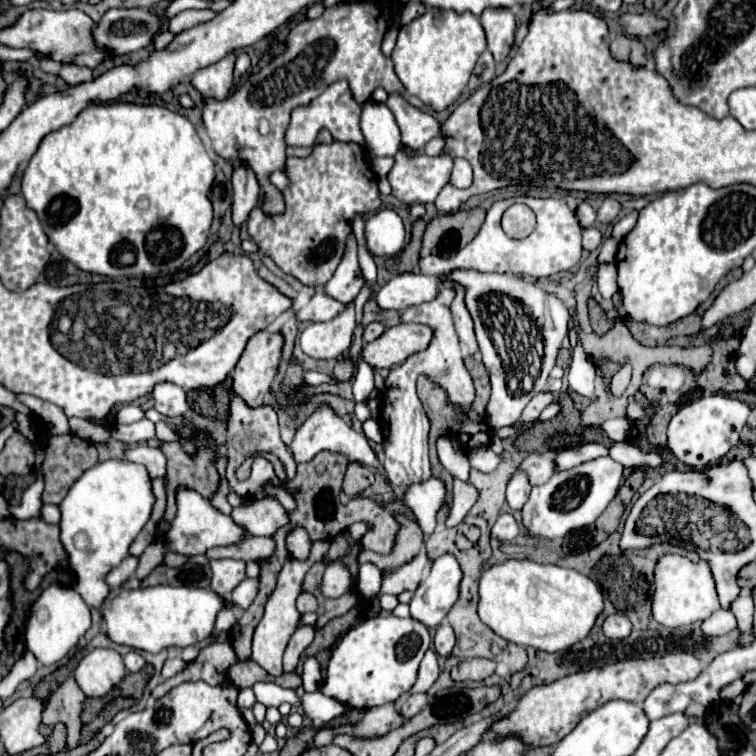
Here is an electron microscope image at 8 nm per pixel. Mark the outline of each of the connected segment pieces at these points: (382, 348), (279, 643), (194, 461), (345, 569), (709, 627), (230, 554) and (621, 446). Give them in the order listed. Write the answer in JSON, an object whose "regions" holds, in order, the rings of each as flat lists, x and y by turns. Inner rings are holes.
{"regions":[[[400,323,390,327,376,341,364,345,364,359,376,369,390,369,404,363,412,353,428,347,432,341,432,329,420,323]],[[316,541,316,543,312,543,312,551,310,551,310,557,306,561,290,559,290,561,284,563,284,567,282,567,282,571,278,575,278,585,276,585,274,593,270,595,270,599,266,603,264,617,262,617,262,621,256,627,254,643,252,643,252,661,256,661,260,667,264,667,270,675,282,675,282,653,284,653,284,649,288,645,290,635,296,631,298,619,300,619,300,613,296,609,296,597,302,591,300,589,302,587,302,579,304,579,306,571,316,561,324,561,324,557,328,555,328,549,330,549,330,541]],[[198,437,196,441,202,443,204,447,194,457,186,455,178,443,162,445,162,451,168,459,166,477,168,477,168,487,170,487,168,509,164,515,166,527,170,527,176,515,176,485,188,485,188,489,196,489,196,493,200,493,204,499,210,499,220,485,220,475,212,467,212,451,206,447,206,441]],[[340,559,326,567,320,591,324,593,324,597,336,599,348,593,348,589,352,589,352,583,354,583,354,575,350,573,350,567]],[[720,609,712,617,702,621,702,633,706,637,720,637,730,633,732,629,736,629,736,617,726,609]],[[248,535,238,545,216,547,206,555,210,559,238,559,238,561,258,561,270,557,275,552,275,542,271,537]],[[618,441,610,447,610,457,624,467,640,467,640,465,658,467,658,465,662,465,662,457,656,451,642,453,638,447,628,445,624,441]]]}

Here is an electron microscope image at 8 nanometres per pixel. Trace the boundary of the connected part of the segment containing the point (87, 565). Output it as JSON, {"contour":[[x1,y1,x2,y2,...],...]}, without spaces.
{"contour":[[108,459,90,467,68,491,60,503,60,539,70,557,70,567,76,573,76,591,86,605,102,611,104,599,110,593,104,577,110,569,128,557,128,547,148,523,152,505,156,503,152,491,152,477,144,465,128,459]]}

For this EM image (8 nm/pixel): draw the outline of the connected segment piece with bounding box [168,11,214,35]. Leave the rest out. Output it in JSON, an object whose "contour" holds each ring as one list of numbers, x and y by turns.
{"contour":[[182,11,182,13,178,13,176,17,170,19,168,29,176,35,176,33,182,33,182,31,186,31,186,29,198,25,198,23,210,21,212,17,214,17,212,11,202,11,202,13,186,13,186,11]]}

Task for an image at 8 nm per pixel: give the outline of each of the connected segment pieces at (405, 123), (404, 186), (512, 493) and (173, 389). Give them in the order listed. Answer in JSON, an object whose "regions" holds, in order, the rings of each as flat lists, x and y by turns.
{"regions":[[[390,95,386,105,396,117,402,133,402,145,412,153,420,153,430,139,440,137,440,123,432,115,412,107,402,95]],[[398,151,396,163,388,173,392,195,408,209,416,203,434,203,440,189,448,183,452,171,450,157,428,157,424,153,408,157]],[[516,471,512,481,508,483,508,489,506,489,506,501,512,509,522,509,524,507,524,501,528,501,528,493,530,493,530,483,528,483,528,477,522,473,522,471]],[[160,383,152,391,154,395,154,407,162,415,184,415,190,405,186,401,186,391,174,383]]]}

